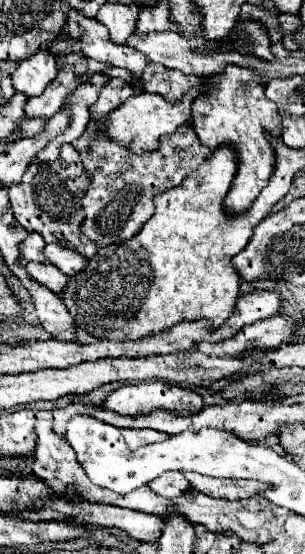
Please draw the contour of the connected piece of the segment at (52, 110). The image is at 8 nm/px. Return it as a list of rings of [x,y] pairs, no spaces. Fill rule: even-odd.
[[[67,64],[59,70],[57,78],[51,84],[47,84],[47,88],[43,90],[41,96],[27,100],[25,114],[31,118],[35,118],[35,116],[51,118],[53,114],[57,114],[61,110],[65,96],[75,88],[77,88],[77,74],[75,74],[75,68],[71,64]]]

